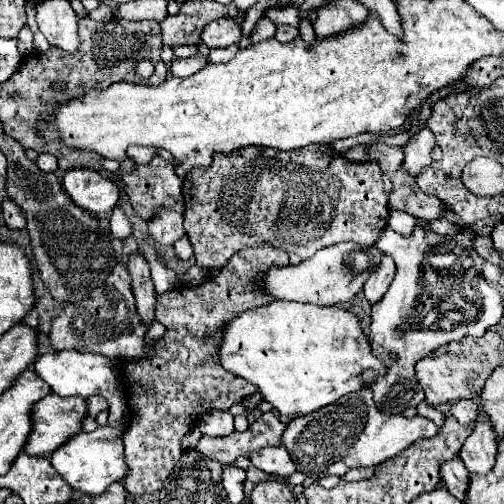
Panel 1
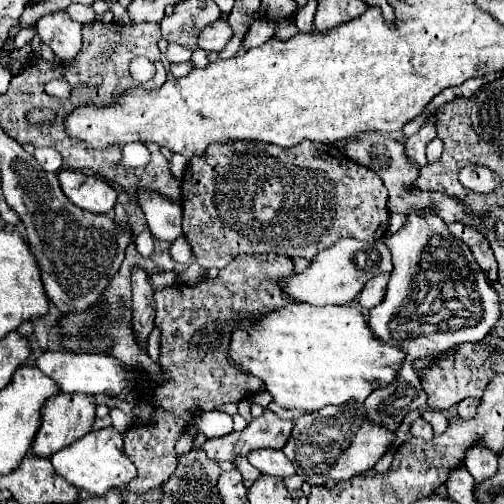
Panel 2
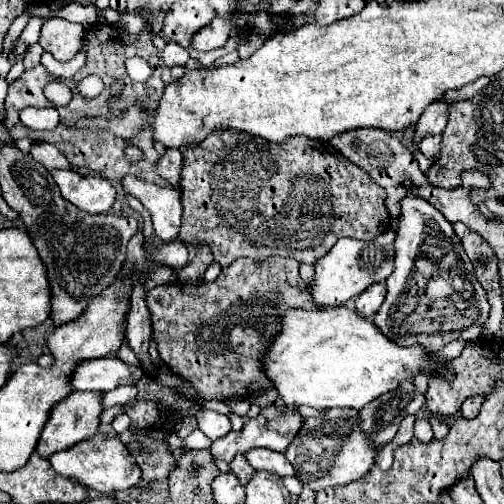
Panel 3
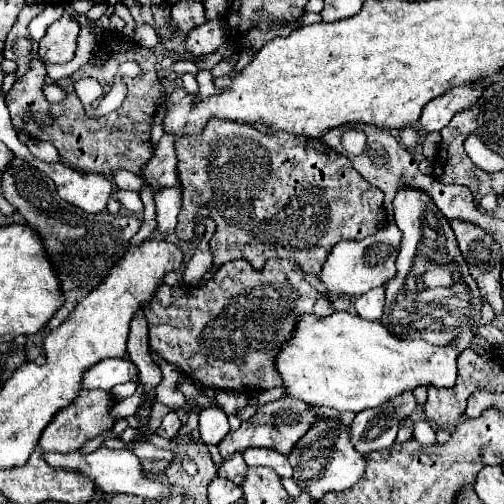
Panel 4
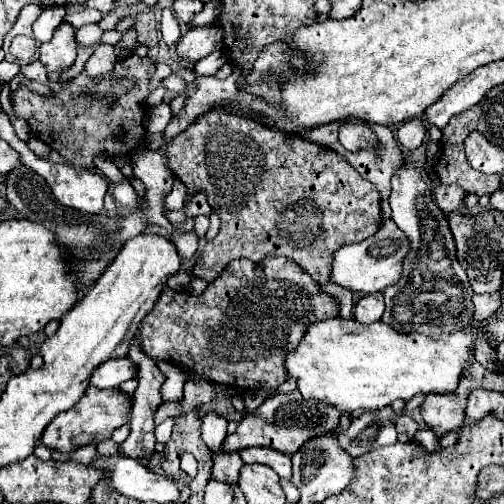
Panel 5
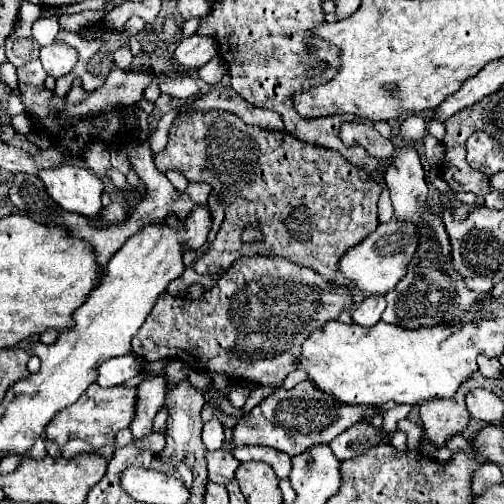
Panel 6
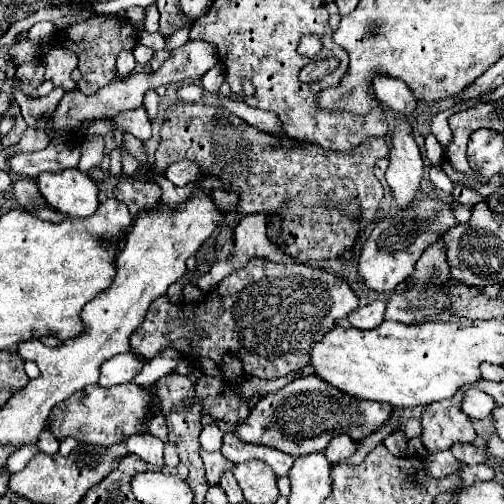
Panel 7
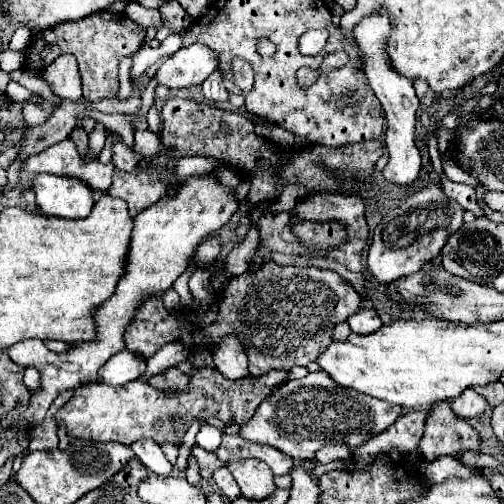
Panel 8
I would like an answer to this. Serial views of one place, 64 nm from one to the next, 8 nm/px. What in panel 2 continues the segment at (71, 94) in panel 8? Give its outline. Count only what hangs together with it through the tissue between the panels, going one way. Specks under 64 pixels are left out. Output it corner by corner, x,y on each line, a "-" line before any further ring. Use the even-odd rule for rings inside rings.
54,10
40,16
36,30
42,42
46,42
62,60
76,56
82,48
82,24
74,22
66,10

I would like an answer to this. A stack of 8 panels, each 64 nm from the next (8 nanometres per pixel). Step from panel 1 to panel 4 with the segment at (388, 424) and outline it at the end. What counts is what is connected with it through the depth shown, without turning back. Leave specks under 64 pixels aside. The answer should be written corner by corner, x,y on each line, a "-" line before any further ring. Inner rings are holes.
326,418
312,424
312,428
296,442
288,460
294,468
294,480
300,488
310,492
312,498
320,500
324,492
340,492
356,484
366,472
366,456
358,452
350,442
350,428
338,418
-
420,420
414,424
414,440
420,444
434,444
434,428
428,420

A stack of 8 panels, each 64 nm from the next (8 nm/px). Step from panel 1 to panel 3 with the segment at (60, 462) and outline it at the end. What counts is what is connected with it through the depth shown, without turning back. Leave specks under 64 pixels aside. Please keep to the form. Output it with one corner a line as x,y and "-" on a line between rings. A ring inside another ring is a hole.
96,432
96,436
92,436
88,440
82,440
68,450
56,452
48,460
60,476
76,480
82,486
86,486
88,490
94,490
102,496
108,496
108,494
120,492
120,490
130,490
134,486
140,486
140,488
148,486
146,482
140,480
140,468
138,468
136,460
132,460
130,452
126,450
126,446
120,442
118,436
116,438
106,438
106,434

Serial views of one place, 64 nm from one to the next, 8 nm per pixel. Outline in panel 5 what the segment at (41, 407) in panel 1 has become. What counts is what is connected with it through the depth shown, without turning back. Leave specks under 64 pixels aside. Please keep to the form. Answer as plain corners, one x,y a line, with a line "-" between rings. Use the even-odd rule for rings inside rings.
88,386
84,396
74,404
74,408
60,412
44,430
40,442
48,448
48,450
56,450
56,452
64,452
70,454
76,448
84,446
84,444
98,444
100,440
106,440
112,436
112,432
126,424
128,420
128,412
130,412
130,398
120,392
120,390
98,390

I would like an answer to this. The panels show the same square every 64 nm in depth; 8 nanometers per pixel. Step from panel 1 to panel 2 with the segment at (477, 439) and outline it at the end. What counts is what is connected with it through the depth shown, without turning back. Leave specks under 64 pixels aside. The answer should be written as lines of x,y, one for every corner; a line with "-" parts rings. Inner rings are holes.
474,444
472,448
468,448
468,452
464,456
464,466
478,485
484,478
492,476
497,471
498,456
492,450
488,450
480,444

